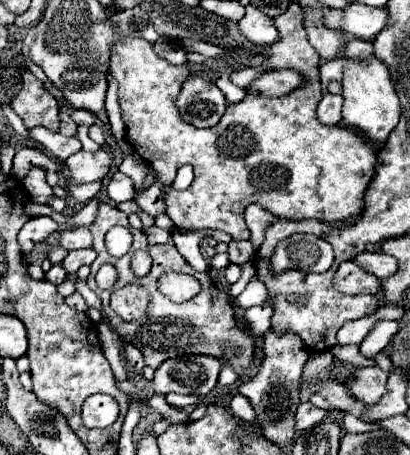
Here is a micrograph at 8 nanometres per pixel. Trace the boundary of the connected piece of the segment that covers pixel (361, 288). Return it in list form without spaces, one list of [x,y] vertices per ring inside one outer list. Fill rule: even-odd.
[[[344,261],[338,267],[338,271],[334,275],[334,289],[338,289],[340,293],[346,293],[346,295],[358,295],[358,293],[382,295],[380,279],[366,273],[354,261]]]

